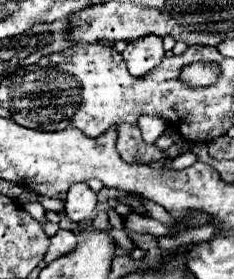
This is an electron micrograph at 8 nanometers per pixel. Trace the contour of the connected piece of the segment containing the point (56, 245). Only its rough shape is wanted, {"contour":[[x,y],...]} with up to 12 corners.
{"contour":[[57,231],[49,237],[45,263],[73,251],[77,237],[73,231]]}

